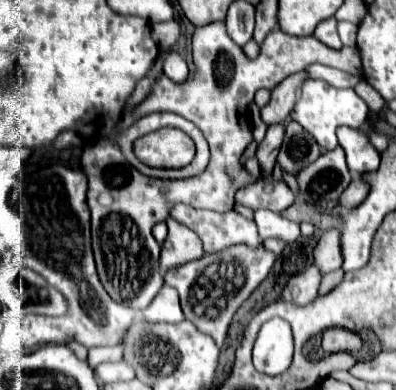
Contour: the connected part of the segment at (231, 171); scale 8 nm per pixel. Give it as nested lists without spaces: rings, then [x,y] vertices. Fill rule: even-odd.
[[[223,22],[195,28],[195,46],[199,46],[199,52],[195,50],[197,72],[193,74],[193,82],[187,80],[183,84],[175,84],[163,74],[149,98],[131,112],[125,112],[119,126],[127,128],[155,110],[187,112],[187,120],[203,132],[211,148],[211,162],[201,174],[183,180],[145,176],[127,164],[121,148],[109,138],[87,146],[81,156],[81,166],[89,180],[87,204],[91,210],[91,238],[99,278],[115,302],[139,310],[149,306],[163,286],[159,272],[159,244],[153,238],[151,228],[167,218],[169,206],[185,202],[213,212],[229,212],[235,202],[235,192],[247,184],[247,174],[241,168],[239,158],[253,140],[247,107],[249,102],[253,102],[255,92],[261,88],[273,90],[279,82],[283,82],[283,78],[305,70],[313,62],[339,68],[349,74],[361,74],[359,56],[355,68],[357,48],[333,50],[321,44],[315,36],[297,38],[281,32],[279,28],[265,38],[261,54],[255,60],[249,60],[241,46],[227,36]]]

